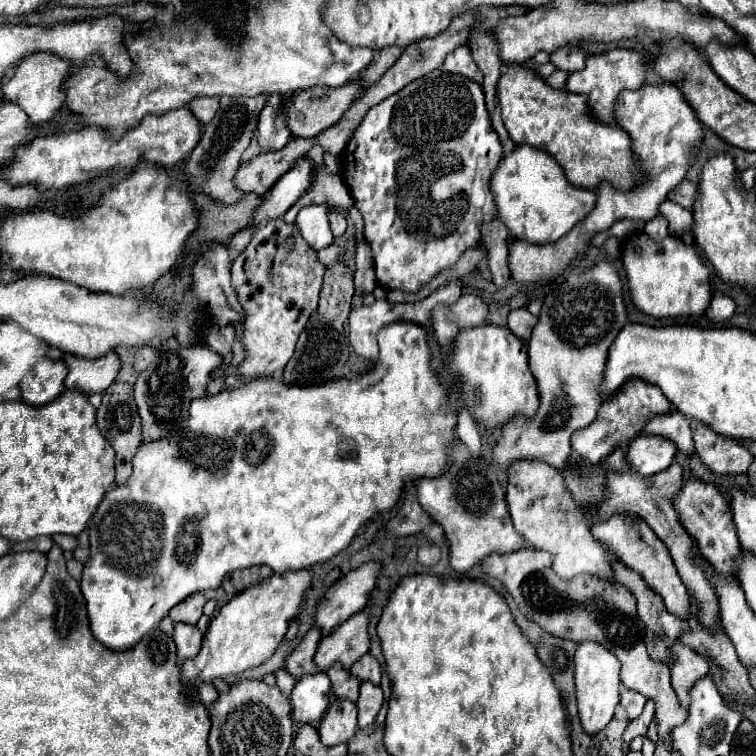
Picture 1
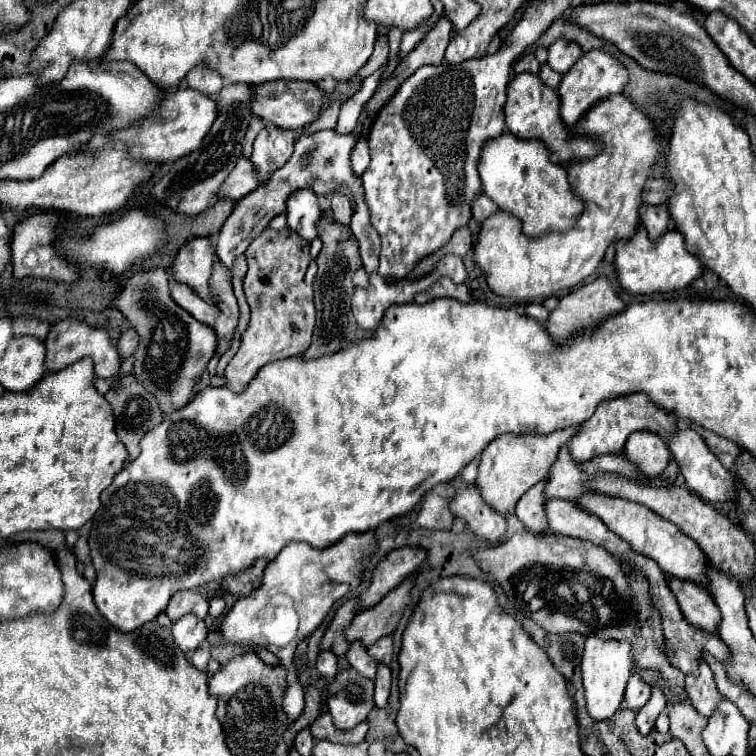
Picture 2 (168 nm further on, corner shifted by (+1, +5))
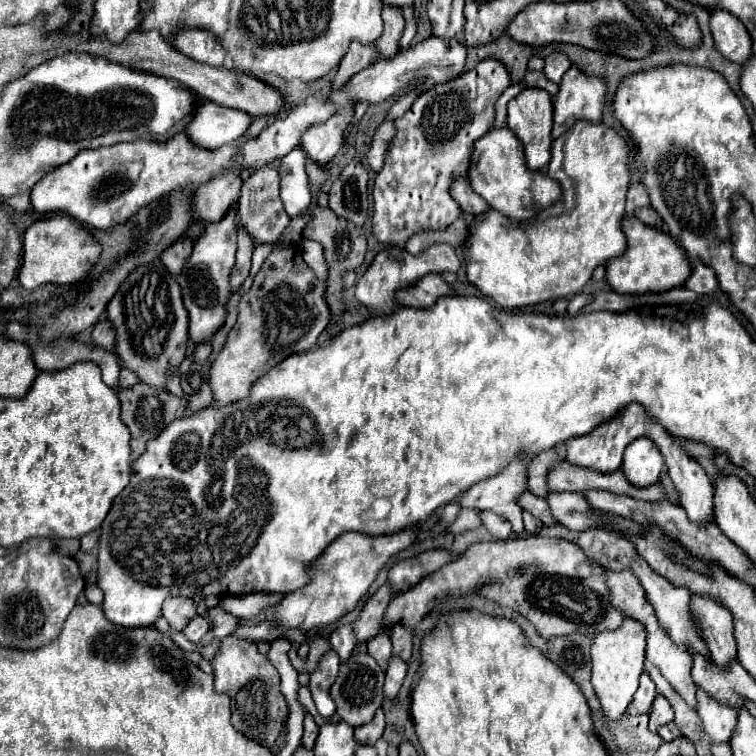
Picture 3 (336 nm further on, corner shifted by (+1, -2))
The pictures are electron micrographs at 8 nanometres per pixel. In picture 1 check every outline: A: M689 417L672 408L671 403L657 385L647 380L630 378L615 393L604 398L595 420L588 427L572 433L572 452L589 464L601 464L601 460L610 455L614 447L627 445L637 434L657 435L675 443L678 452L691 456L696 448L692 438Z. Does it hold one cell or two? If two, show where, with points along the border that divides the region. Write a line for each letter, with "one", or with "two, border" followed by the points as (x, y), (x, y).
A: two, border (672, 408), (654, 414), (639, 430), (640, 433)

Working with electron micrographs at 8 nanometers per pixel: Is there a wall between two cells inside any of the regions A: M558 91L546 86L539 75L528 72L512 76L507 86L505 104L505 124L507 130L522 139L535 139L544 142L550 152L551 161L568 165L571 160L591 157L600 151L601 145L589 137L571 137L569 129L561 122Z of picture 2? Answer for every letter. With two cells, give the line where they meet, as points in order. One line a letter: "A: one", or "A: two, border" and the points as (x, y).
A: one

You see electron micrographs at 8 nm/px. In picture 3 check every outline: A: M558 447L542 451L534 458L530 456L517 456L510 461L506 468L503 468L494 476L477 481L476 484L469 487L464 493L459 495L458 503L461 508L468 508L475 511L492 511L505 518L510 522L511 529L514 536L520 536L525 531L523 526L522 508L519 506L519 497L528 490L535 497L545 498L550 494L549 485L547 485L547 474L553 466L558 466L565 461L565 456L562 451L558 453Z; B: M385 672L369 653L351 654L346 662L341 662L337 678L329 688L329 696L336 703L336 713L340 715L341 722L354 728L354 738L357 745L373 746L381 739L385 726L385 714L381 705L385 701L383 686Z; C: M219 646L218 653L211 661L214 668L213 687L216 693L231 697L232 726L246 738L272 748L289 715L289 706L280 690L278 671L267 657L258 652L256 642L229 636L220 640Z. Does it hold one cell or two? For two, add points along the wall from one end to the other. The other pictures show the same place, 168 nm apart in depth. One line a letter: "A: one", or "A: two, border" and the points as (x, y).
A: two, border (531, 458), (526, 466), (527, 489)
B: two, border (380, 709), (368, 722), (354, 728)
C: one

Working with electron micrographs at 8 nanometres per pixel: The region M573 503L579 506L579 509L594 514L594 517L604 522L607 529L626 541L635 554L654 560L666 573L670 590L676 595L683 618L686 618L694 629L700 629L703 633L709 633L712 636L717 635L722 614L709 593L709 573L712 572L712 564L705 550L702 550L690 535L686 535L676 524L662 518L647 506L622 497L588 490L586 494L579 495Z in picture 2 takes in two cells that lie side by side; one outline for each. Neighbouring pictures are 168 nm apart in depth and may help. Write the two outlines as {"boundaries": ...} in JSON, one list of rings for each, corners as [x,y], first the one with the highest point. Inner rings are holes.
{"boundaries":[[[[588,490],[586,494],[579,495],[573,503],[579,506],[579,509],[594,514],[594,517],[604,522],[607,529],[626,541],[635,554],[654,560],[667,577],[693,582],[694,585],[709,591],[709,573],[712,572],[712,564],[705,550],[702,550],[701,546],[690,538],[690,535],[682,532],[673,522],[662,518],[643,504],[637,504],[622,497],[608,496],[598,491]]],[[[668,577],[668,581],[670,590],[676,595],[683,618],[686,618],[694,629],[700,629],[712,636],[717,635],[722,614],[714,599],[710,597],[709,591],[694,585],[693,582],[678,578]]]]}

